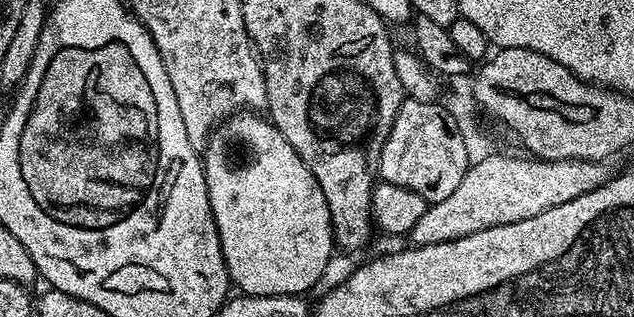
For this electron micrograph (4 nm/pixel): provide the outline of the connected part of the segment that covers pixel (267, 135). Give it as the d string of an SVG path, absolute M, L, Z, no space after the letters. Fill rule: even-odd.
M239 113L232 115L210 132L210 139L204 148L204 170L208 185L208 197L212 205L216 229L220 233L220 245L224 253L226 268L230 274L231 284L243 295L296 295L302 297L313 292L320 273L324 273L328 261L336 254L332 217L328 209L328 201L324 201L324 189L320 189L312 169L308 169L308 165L302 160L300 153L296 153L296 149L292 149L292 145L288 145L284 133L280 133L269 118L263 117L261 114Z

